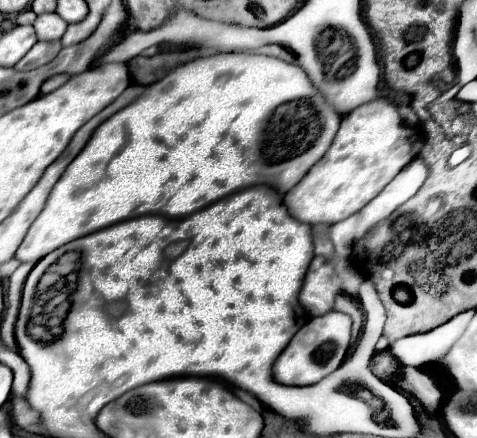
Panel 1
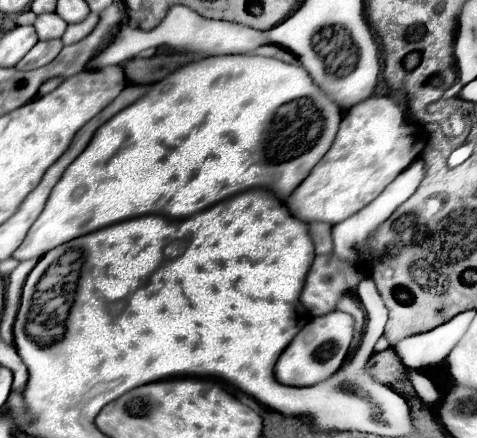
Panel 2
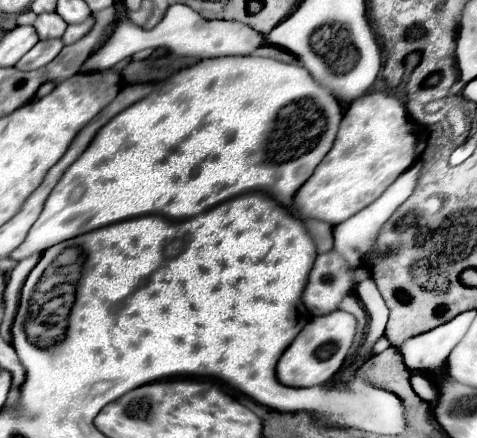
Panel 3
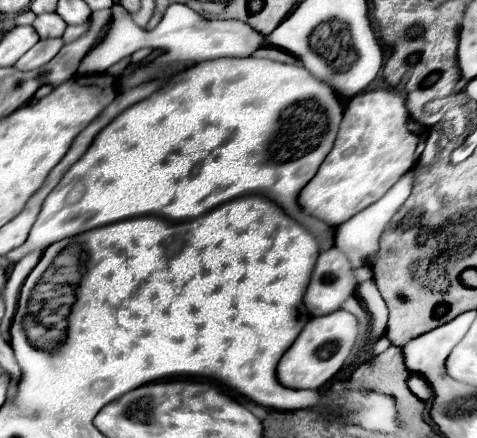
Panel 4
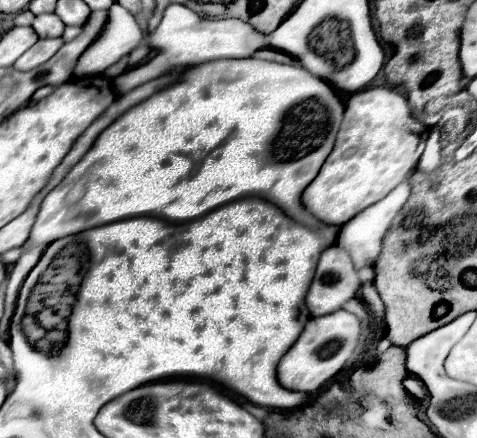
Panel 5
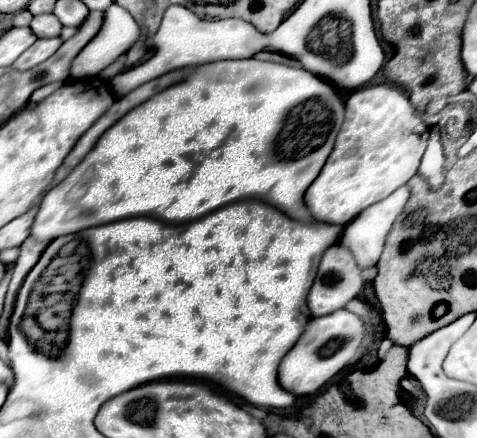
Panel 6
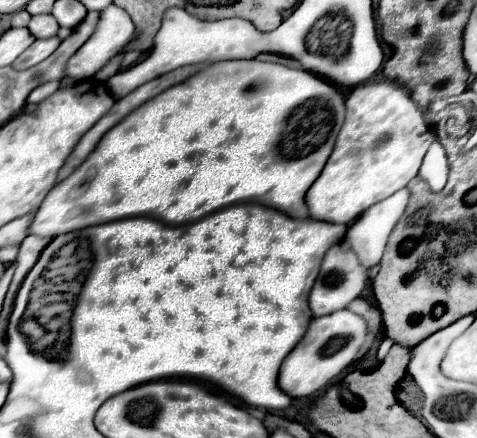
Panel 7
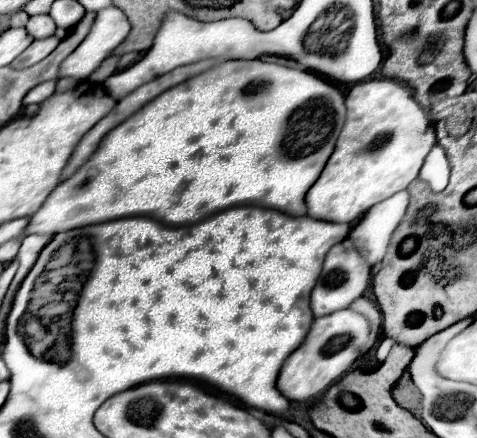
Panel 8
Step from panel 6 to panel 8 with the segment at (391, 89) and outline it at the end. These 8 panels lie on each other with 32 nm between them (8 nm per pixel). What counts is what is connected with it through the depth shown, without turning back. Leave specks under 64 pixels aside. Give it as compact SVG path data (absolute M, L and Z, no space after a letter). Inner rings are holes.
M382 78L382 80L366 80L360 84L354 84L346 96L346 108L348 108L346 124L340 132L340 138L336 142L336 148L326 168L322 170L320 178L312 184L312 188L306 194L306 206L308 206L310 218L352 224L368 208L404 190L418 176L428 150L436 142L436 132L434 132L434 126L428 122L426 112L412 98L412 88L408 88L398 80Z

